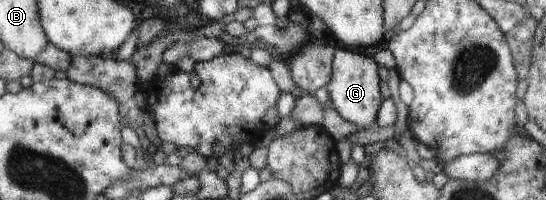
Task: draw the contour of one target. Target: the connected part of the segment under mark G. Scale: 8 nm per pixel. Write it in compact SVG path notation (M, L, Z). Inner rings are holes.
M335 48L333 56L333 72L327 89L329 92L329 100L332 106L336 109L336 112L356 124L358 128L363 130L368 129L370 124L376 123L378 119L378 108L380 108L380 78L378 78L378 72L376 72L376 62L372 58L366 58L366 56L360 56L360 54L354 54L354 52L348 52L348 50L340 50Z

